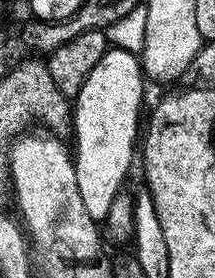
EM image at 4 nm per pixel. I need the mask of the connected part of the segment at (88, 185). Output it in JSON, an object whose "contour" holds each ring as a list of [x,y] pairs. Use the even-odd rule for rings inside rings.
{"contour":[[[110,47],[100,63],[92,67],[92,75],[84,79],[84,87],[80,87],[78,96],[73,98],[72,156],[83,195],[103,193],[104,198],[110,199],[123,188],[122,180],[130,164],[133,161],[135,164],[136,146],[140,141],[138,112],[142,109],[142,81],[141,60],[133,53]]]}

